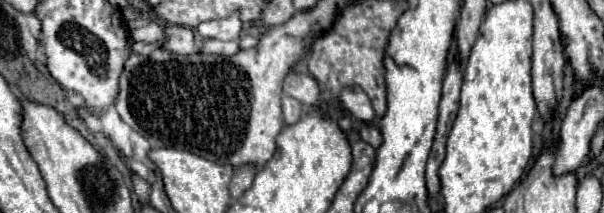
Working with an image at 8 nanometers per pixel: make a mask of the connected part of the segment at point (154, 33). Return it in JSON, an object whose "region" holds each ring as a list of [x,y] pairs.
{"region":[[[150,22],[150,24],[144,26],[144,28],[132,30],[132,38],[134,38],[134,40],[142,40],[142,42],[156,42],[156,40],[160,40],[162,36],[164,36],[164,28],[162,28],[162,24],[158,24],[158,22]]]}

